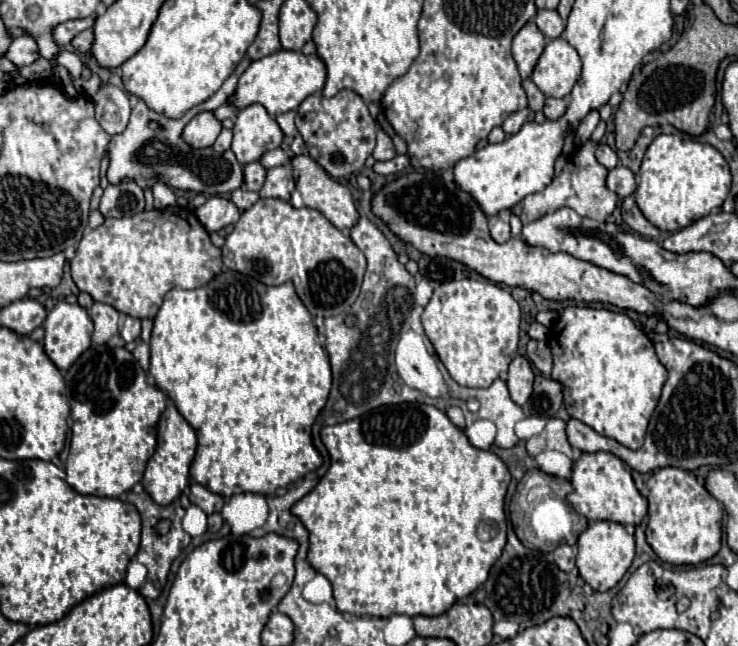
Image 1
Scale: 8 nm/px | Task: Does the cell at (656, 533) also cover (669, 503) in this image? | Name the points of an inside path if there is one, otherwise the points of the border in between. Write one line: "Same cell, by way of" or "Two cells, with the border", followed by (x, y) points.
Same cell, by way of (664, 504)

